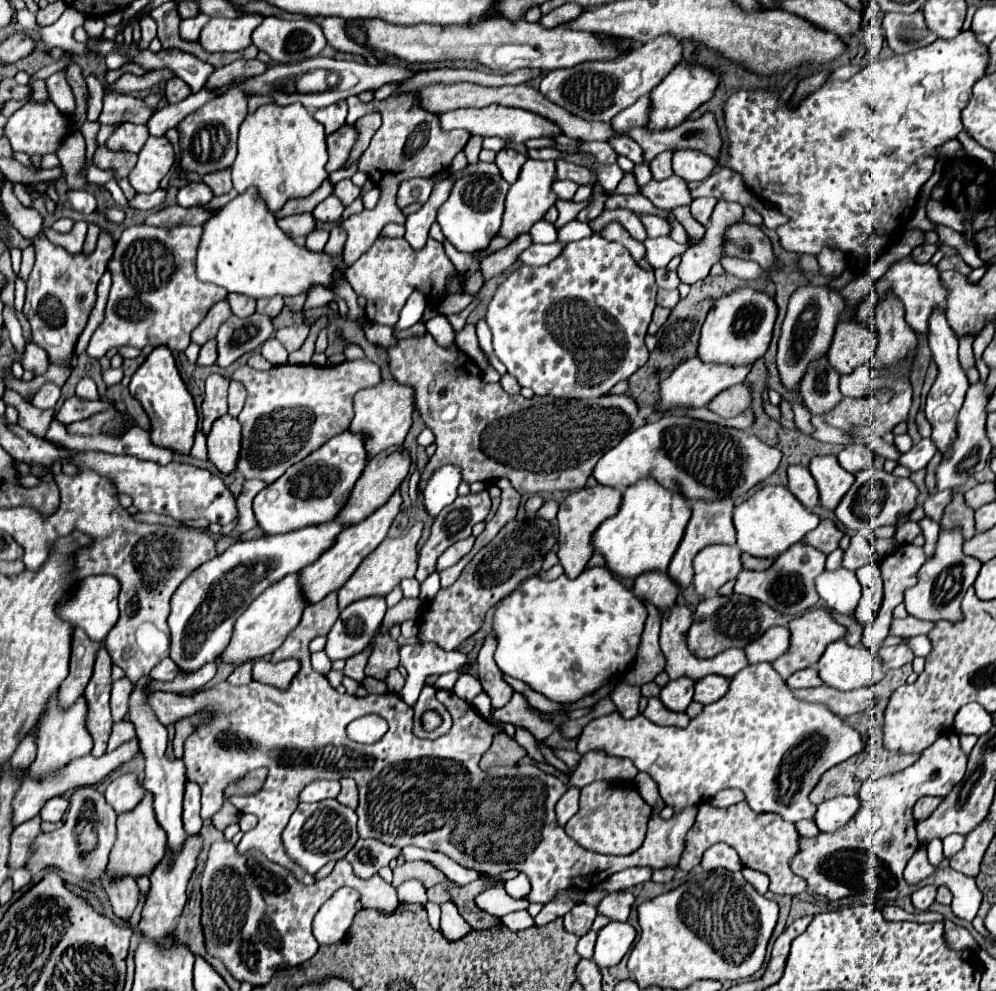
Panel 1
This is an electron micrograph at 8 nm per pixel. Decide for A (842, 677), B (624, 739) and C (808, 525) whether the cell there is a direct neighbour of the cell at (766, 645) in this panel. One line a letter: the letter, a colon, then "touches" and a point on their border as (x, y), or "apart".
A: apart
B: touches (762, 662)
C: apart

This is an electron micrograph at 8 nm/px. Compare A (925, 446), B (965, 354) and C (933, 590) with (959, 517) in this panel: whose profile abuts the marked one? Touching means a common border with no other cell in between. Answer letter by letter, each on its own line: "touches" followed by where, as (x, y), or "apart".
A: apart
B: apart
C: touches (957, 528)

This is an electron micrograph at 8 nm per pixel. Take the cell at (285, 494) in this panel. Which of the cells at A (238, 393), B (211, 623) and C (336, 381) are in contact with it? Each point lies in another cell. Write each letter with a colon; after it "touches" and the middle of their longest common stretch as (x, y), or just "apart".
A: apart
B: touches (299, 528)
C: touches (306, 456)

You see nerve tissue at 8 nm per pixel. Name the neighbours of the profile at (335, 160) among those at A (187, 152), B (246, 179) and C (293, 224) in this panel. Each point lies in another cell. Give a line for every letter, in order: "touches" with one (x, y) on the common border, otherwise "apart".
A: apart
B: touches (327, 155)
C: apart

